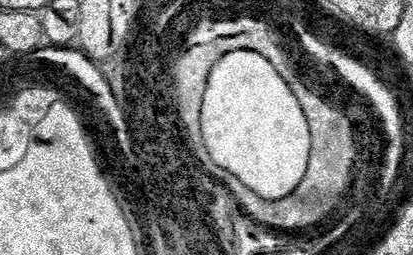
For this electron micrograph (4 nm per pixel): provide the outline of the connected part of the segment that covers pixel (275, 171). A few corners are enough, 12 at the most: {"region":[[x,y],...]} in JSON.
{"region":[[258,51],[227,53],[199,139],[251,193],[299,189],[311,133]]}

